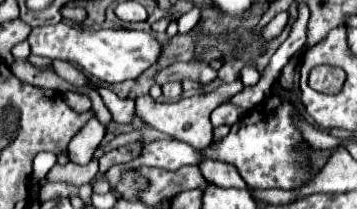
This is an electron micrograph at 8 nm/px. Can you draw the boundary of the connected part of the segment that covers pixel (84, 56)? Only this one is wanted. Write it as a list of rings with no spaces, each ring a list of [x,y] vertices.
[[[57,23],[49,27],[35,27],[27,37],[33,55],[75,61],[83,67],[87,75],[97,77],[103,83],[121,83],[127,79],[137,79],[143,71],[155,65],[163,53],[161,43],[145,33],[131,29],[101,29],[101,31],[83,31],[81,27],[71,27],[67,23]]]

